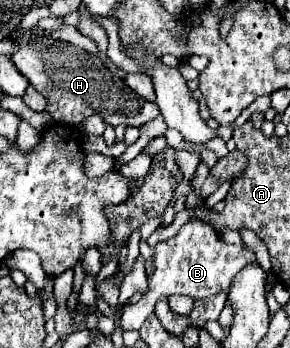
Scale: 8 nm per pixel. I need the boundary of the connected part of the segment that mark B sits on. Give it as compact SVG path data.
M194 218L194 220L186 222L174 238L156 244L154 264L156 264L156 270L150 276L148 292L136 304L124 308L126 310L122 314L124 330L140 330L144 320L154 312L154 304L158 300L170 298L174 294L186 294L192 300L198 300L198 298L206 298L206 296L212 296L218 292L228 292L234 276L244 266L258 264L258 262L256 262L254 252L248 246L234 246L234 244L222 242L218 232L210 224Z

